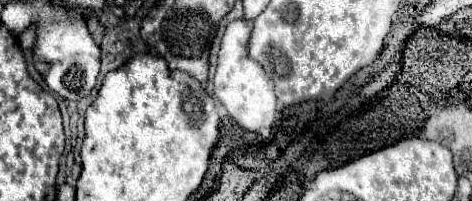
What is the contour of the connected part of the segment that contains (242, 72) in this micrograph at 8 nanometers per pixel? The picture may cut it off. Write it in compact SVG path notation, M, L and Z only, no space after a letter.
M244 19L232 21L226 27L226 33L222 37L220 53L218 53L216 75L214 75L214 95L222 101L222 105L228 109L230 117L246 131L258 133L263 141L272 139L274 124L280 119L276 109L276 95L274 95L274 83L258 65L254 59L248 57L248 37L250 27Z

